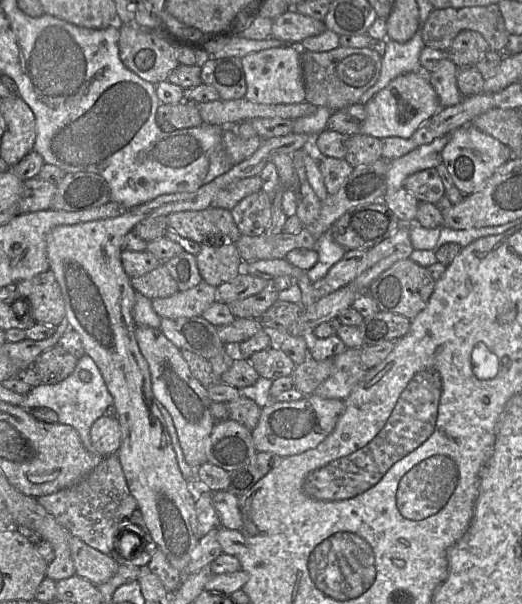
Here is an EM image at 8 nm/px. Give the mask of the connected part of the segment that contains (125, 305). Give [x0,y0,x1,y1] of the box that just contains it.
[47,133,315,581]

